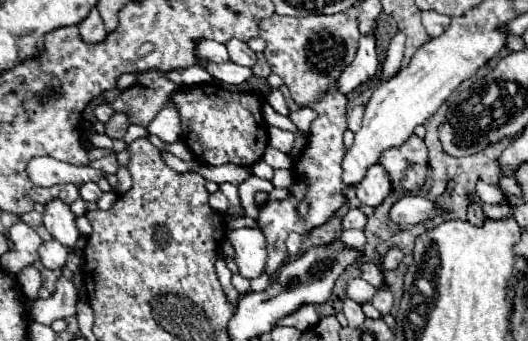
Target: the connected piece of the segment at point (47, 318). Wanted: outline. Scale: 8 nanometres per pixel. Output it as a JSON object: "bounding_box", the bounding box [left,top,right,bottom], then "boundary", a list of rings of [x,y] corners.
{"bounding_box":[31,277,79,325],"boundary":[[[61,277],[57,281],[57,289],[49,299],[39,299],[39,305],[31,307],[31,317],[33,321],[39,321],[43,325],[51,325],[55,319],[67,319],[75,315],[75,305],[79,301],[79,291],[77,287]]]}

